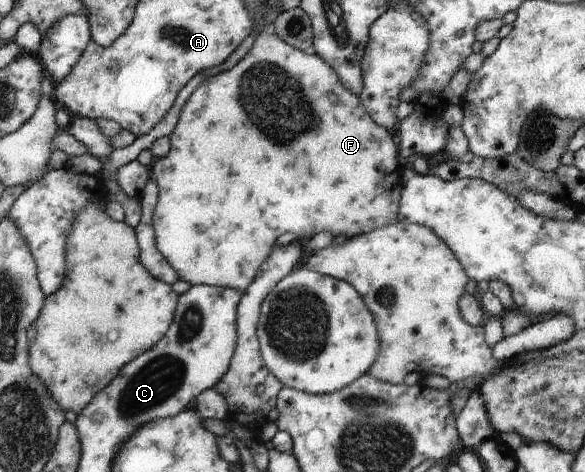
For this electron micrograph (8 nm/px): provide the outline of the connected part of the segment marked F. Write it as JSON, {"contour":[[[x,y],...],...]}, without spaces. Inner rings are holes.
{"contour":[[[258,24],[256,26],[256,31],[254,35],[253,45],[248,49],[247,55],[235,65],[230,70],[221,71],[218,74],[212,75],[199,84],[199,87],[191,94],[191,97],[185,103],[184,108],[181,110],[181,115],[178,121],[178,124],[175,126],[174,132],[168,137],[170,139],[170,152],[162,158],[153,160],[152,164],[149,166],[151,171],[151,179],[158,185],[158,198],[156,201],[156,206],[152,215],[152,224],[154,227],[154,237],[155,244],[158,247],[158,250],[162,253],[162,256],[169,262],[169,265],[177,272],[178,279],[187,282],[194,286],[195,284],[207,284],[210,286],[221,286],[224,288],[238,289],[242,290],[242,293],[245,293],[246,287],[255,279],[257,272],[259,271],[259,266],[267,259],[271,248],[275,245],[276,239],[283,234],[293,234],[295,239],[307,240],[312,238],[317,233],[321,231],[331,231],[334,237],[336,235],[347,235],[348,239],[351,239],[353,236],[359,236],[363,234],[365,229],[382,228],[385,226],[395,225],[396,223],[401,222],[399,217],[399,206],[400,206],[400,195],[401,188],[400,185],[400,172],[403,166],[398,150],[399,148],[395,145],[394,138],[389,133],[389,130],[386,130],[384,127],[381,127],[378,123],[373,121],[373,118],[370,116],[370,113],[365,109],[365,106],[362,104],[359,96],[356,96],[354,93],[351,93],[339,79],[339,76],[324,59],[321,59],[317,54],[308,53],[308,51],[302,52],[301,50],[295,49],[293,46],[290,46],[288,43],[285,43],[282,39],[279,39],[279,36],[274,32],[273,26],[267,25],[261,26]],[[265,117],[275,117],[273,121],[273,127],[269,129],[271,121],[267,121]]]}

